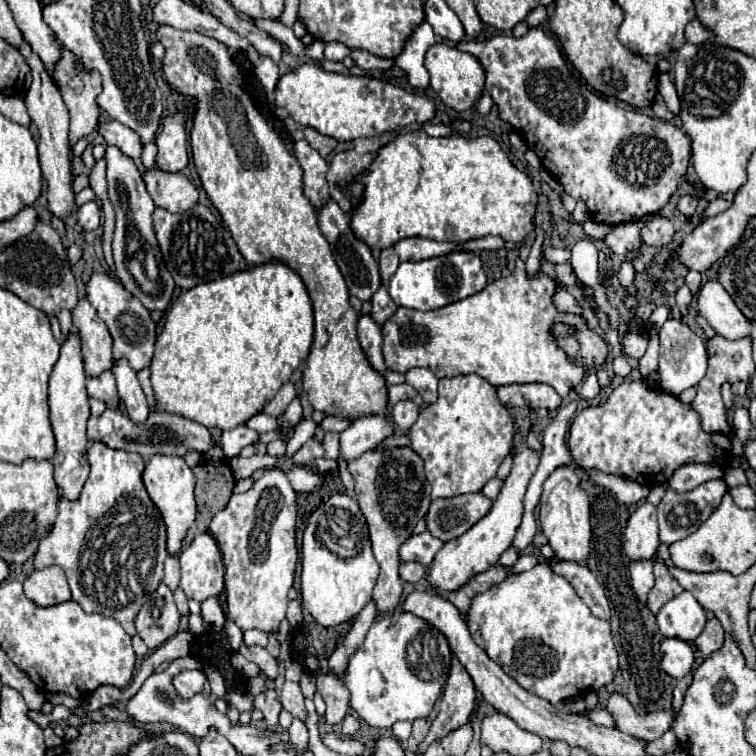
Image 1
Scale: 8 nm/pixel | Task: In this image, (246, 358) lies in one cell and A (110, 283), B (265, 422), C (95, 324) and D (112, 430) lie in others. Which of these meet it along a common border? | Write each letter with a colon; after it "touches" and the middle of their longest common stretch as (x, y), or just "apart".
A: touches (153, 349)
B: touches (252, 416)
C: apart
D: touches (184, 417)

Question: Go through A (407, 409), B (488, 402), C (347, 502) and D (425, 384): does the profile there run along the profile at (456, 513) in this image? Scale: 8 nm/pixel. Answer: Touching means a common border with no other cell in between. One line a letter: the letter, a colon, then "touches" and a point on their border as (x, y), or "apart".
A: apart
B: touches (456, 495)
C: apart
D: apart

